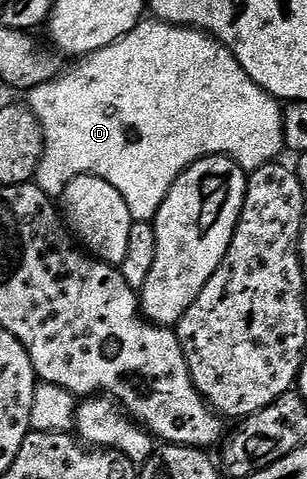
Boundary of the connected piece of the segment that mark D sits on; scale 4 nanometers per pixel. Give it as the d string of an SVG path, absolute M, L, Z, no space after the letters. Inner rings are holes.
M144 19L128 35L124 35L116 43L112 43L100 51L89 54L85 60L75 65L78 66L71 73L69 71L63 72L55 77L54 80L46 81L43 85L37 85L32 91L32 97L34 97L32 108L34 114L38 116L38 122L42 125L42 134L46 140L46 146L42 152L42 162L38 168L36 184L51 199L61 198L67 183L72 179L77 177L99 177L108 183L112 183L112 187L116 187L116 191L120 191L120 195L124 195L124 199L130 208L130 214L132 214L135 221L153 222L155 215L160 211L160 203L164 203L172 183L176 183L178 176L189 165L196 164L203 157L221 157L225 155L236 161L241 169L253 171L271 164L277 158L274 156L280 151L283 152L286 144L284 139L285 128L282 125L284 118L283 106L279 104L273 95L265 93L246 74L244 67L240 67L240 63L234 57L234 54L221 41L215 41L213 37L193 27L171 25L168 21L157 19Z

